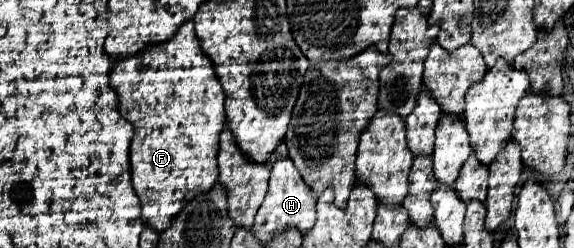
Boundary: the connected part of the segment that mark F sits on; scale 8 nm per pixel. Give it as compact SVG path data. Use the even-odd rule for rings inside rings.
M185 22L169 42L153 44L131 58L115 62L109 86L117 94L121 116L135 128L131 140L131 182L141 200L141 220L153 230L163 232L195 194L211 190L217 182L219 134L225 128L223 88L215 76L213 62L199 46L193 22Z

